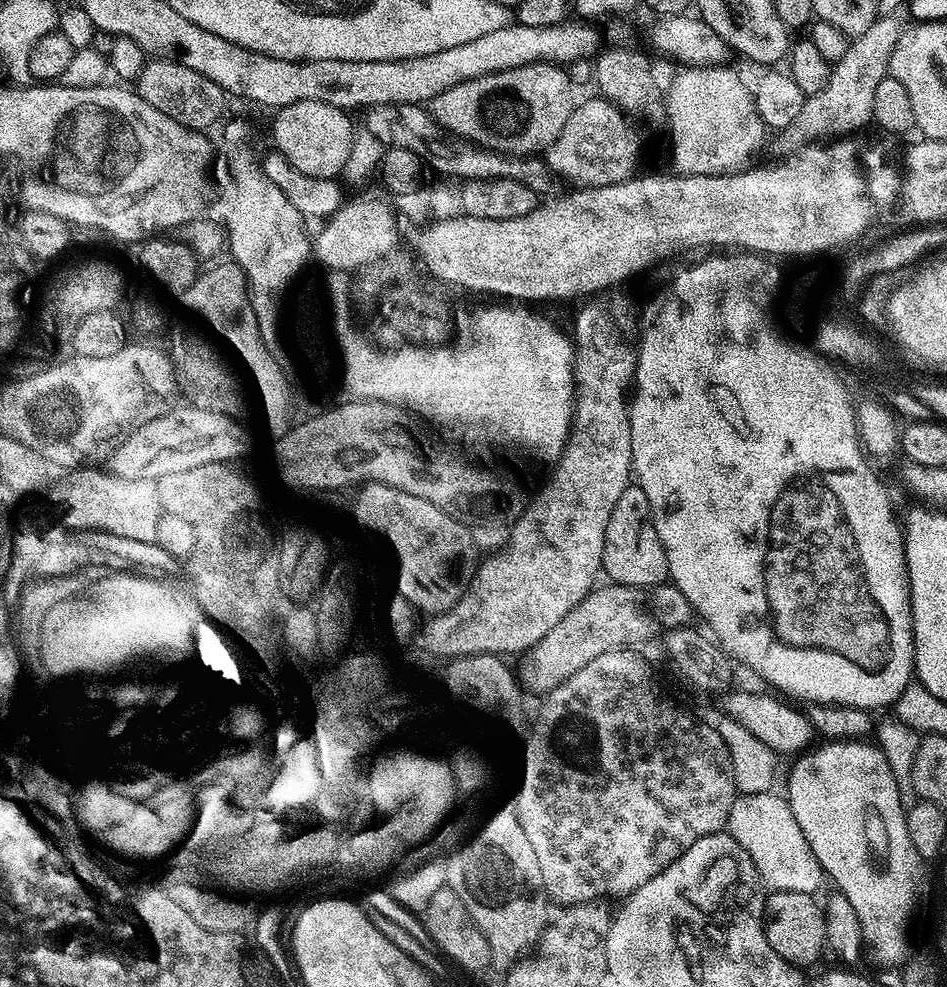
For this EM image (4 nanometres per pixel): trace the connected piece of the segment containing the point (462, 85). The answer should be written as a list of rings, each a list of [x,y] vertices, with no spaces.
[[[551,62],[527,64],[514,70],[486,74],[470,82],[458,82],[450,90],[442,90],[430,101],[430,111],[434,119],[446,132],[470,141],[478,148],[488,148],[503,156],[536,156],[543,153],[562,134],[566,118],[570,118],[574,107],[572,100],[572,80],[561,65]]]

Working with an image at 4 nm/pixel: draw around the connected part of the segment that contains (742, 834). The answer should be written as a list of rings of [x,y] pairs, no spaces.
[[[769,790],[762,794],[737,795],[734,806],[730,806],[730,818],[726,829],[750,854],[754,866],[758,870],[761,881],[769,889],[777,892],[797,892],[798,894],[816,894],[819,888],[826,884],[824,867],[814,858],[814,850],[810,850],[810,842],[806,842],[806,834],[802,834],[802,826],[794,818],[787,799],[783,795],[775,796],[775,791]]]

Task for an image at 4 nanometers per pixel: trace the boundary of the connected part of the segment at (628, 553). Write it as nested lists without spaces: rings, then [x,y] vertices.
[[[629,483],[628,488],[622,490],[622,498],[618,498],[610,522],[606,522],[602,572],[605,577],[608,575],[609,581],[628,587],[654,587],[669,579],[666,550],[652,521],[650,498],[646,498],[646,490],[642,490],[639,483]]]

